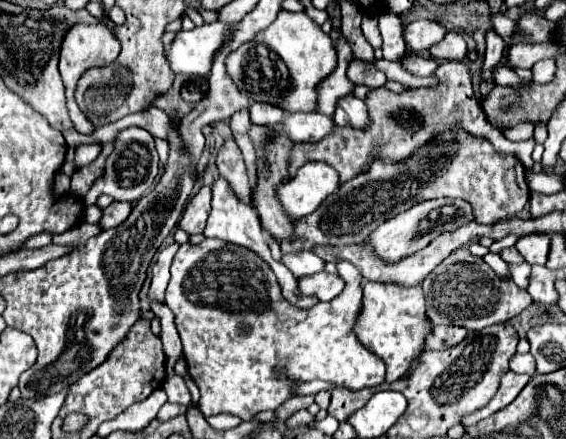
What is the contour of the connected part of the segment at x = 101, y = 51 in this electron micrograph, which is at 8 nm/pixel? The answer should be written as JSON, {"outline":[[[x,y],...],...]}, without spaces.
{"outline":[[[97,23],[97,25],[75,25],[73,29],[69,29],[69,33],[65,35],[63,47],[61,47],[61,59],[59,59],[59,71],[67,89],[67,109],[69,109],[69,117],[73,121],[73,127],[82,134],[91,134],[95,131],[93,123],[85,117],[85,113],[79,109],[73,93],[75,93],[75,85],[77,79],[81,77],[81,73],[89,67],[101,67],[101,65],[109,65],[117,59],[121,51],[121,45],[117,41],[117,37],[107,29],[105,23]]]}

